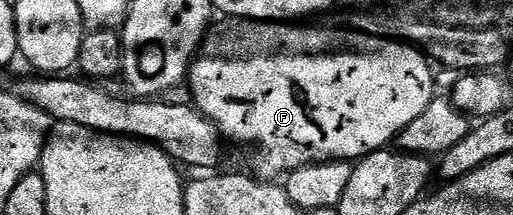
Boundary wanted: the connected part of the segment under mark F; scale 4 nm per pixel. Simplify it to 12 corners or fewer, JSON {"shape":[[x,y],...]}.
{"shape":[[235,20],[192,104],[267,178],[385,149],[434,100],[415,46]]}

